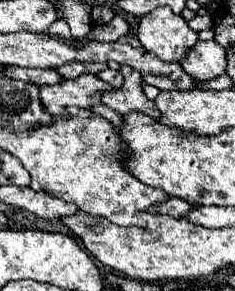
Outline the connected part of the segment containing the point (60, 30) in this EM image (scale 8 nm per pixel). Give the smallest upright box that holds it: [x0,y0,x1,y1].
[49,20,73,40]

